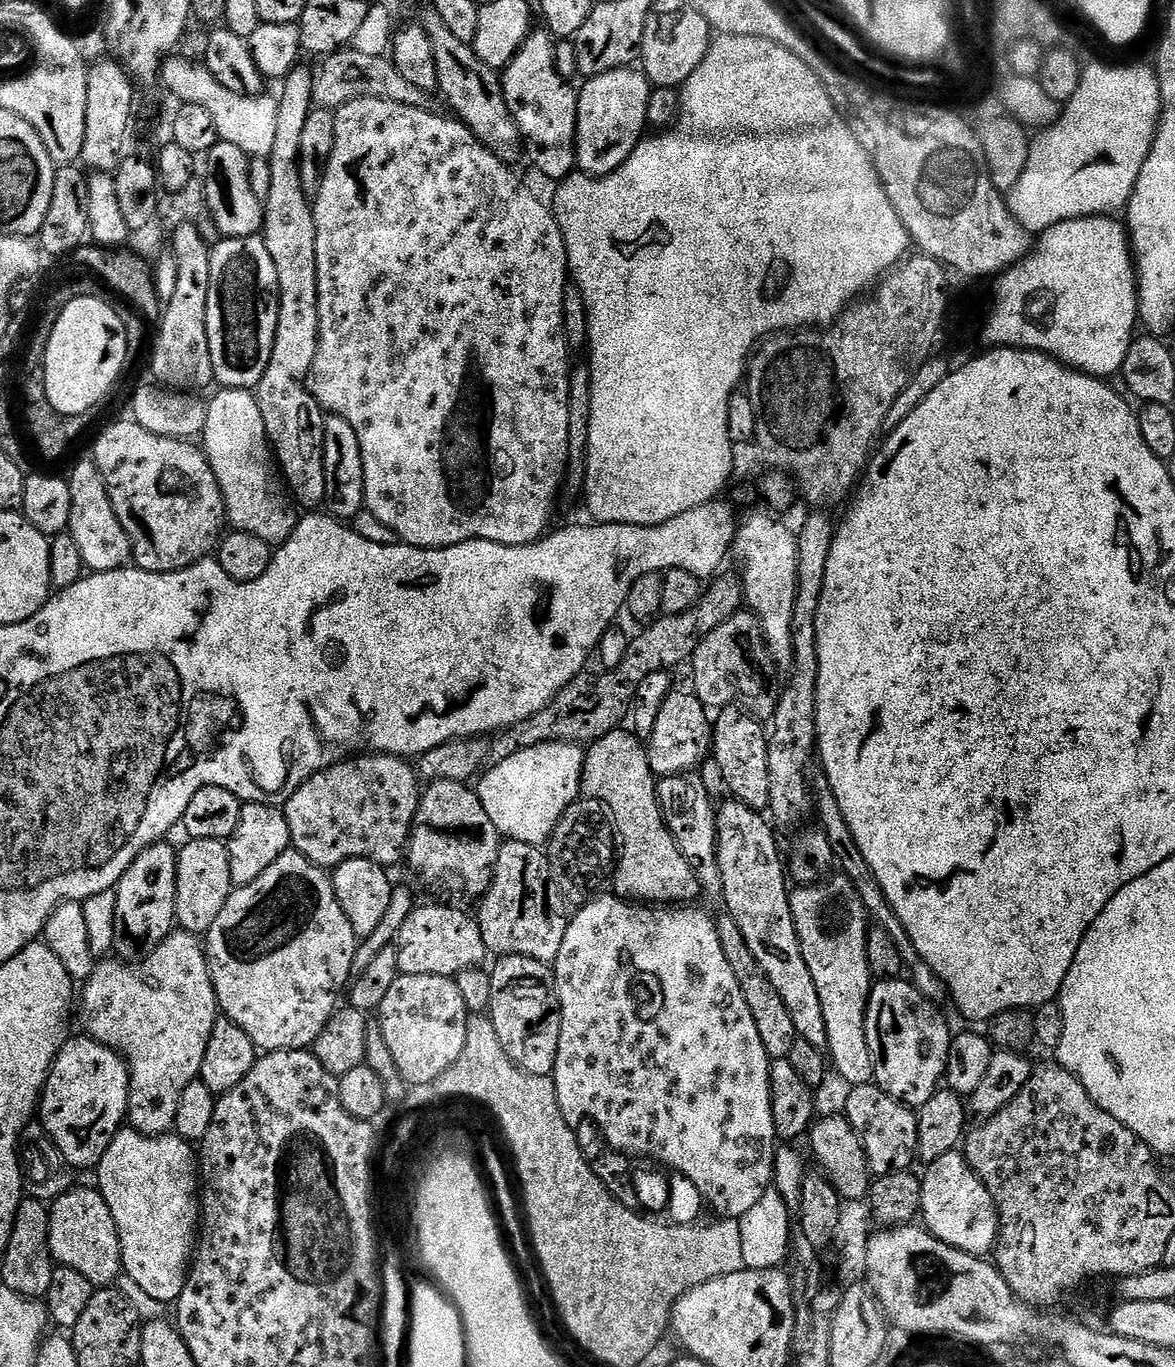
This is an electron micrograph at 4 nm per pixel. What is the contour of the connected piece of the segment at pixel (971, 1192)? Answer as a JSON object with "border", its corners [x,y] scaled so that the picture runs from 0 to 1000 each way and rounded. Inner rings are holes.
{"border":[[[811,841],[796,846],[783,862],[782,889],[786,889],[786,898],[793,902],[795,906],[824,916],[826,919],[837,920],[837,916],[847,912],[848,903],[850,901],[850,892],[848,890],[848,882],[832,862],[832,859],[824,851],[820,844]]]}

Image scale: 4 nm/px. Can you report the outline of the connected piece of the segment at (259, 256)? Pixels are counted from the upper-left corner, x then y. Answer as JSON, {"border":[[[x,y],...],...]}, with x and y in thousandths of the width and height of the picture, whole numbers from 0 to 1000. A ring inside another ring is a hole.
{"border":[[[221,171],[187,176],[177,184],[173,238],[177,251],[176,266],[180,266],[185,282],[214,285],[219,273],[211,272],[221,257],[221,216],[232,210],[234,193]],[[180,230],[181,233],[175,233]]]}

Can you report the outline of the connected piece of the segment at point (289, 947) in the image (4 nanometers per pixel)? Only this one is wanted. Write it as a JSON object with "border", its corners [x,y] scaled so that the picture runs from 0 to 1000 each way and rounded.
{"border":[[[246,622],[242,623],[236,629],[232,629],[225,633],[220,638],[214,642],[212,647],[208,647],[205,650],[201,650],[197,653],[194,653],[191,661],[187,663],[184,671],[180,672],[180,677],[175,683],[175,704],[177,713],[180,715],[180,723],[184,725],[184,733],[186,740],[193,745],[201,749],[208,756],[214,759],[215,764],[221,768],[234,768],[237,767],[248,767],[254,758],[259,758],[268,749],[271,751],[279,745],[279,740],[283,734],[279,732],[272,732],[278,726],[283,726],[286,723],[286,716],[293,714],[295,711],[300,710],[302,696],[305,693],[305,685],[303,681],[298,677],[294,669],[286,656],[286,652],[283,648],[280,639],[268,632],[266,629],[261,629],[256,623]]]}

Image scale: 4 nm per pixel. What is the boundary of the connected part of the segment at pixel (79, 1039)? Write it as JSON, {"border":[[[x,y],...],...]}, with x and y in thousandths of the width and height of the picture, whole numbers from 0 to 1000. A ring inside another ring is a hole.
{"border":[[[74,756],[67,757],[62,761],[55,760],[50,764],[32,802],[32,816],[34,813],[38,830],[61,851],[71,850],[71,836],[78,824],[89,816],[95,816],[101,811],[108,808],[111,798],[109,779],[102,770],[95,769]]]}

